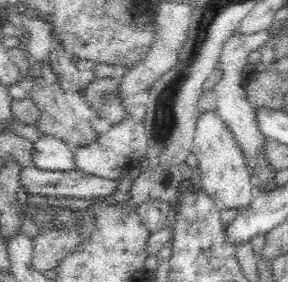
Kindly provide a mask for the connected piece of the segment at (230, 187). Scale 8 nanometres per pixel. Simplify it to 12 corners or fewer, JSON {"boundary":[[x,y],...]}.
{"boundary":[[215,110],[197,117],[202,190],[242,211],[256,192],[243,150]]}

